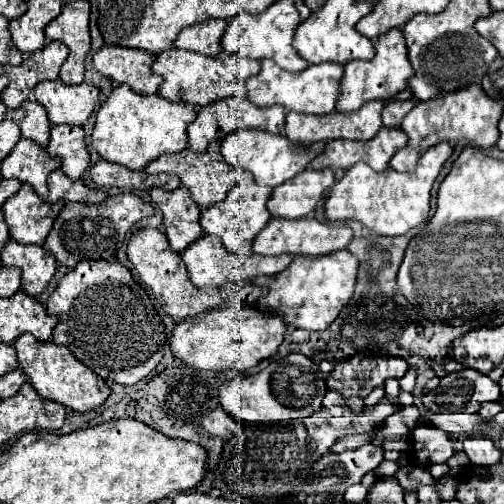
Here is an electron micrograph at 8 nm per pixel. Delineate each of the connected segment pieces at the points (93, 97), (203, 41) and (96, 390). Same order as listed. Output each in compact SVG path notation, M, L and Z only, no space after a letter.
M60 79L44 81L34 89L34 97L46 107L52 125L84 125L94 111L98 93L100 91L94 85L64 85Z
M206 19L204 23L196 23L196 25L190 25L190 27L182 29L178 33L178 39L174 41L174 45L178 49L186 49L186 51L216 57L222 51L220 39L222 39L224 29L226 29L226 21Z
M22 335L16 339L14 349L18 353L18 369L22 373L26 373L30 377L30 383L34 385L34 389L38 391L40 397L44 399L52 399L64 407L70 407L74 411L90 411L98 405L102 405L108 395L110 395L110 387L108 383L98 377L96 373L92 373L84 363L76 361L76 357L72 357L72 353L56 343L40 343L36 341L36 337L32 335Z

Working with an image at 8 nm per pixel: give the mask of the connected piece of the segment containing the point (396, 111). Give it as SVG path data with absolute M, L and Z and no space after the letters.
M390 101L384 105L384 111L382 111L382 123L386 127L398 127L402 117L414 107L416 103L414 101Z

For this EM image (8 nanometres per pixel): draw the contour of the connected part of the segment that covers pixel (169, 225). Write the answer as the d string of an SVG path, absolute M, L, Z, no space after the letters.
M180 185L174 191L154 187L150 191L150 197L164 213L164 233L174 251L184 251L202 235L200 209L192 201L188 187Z

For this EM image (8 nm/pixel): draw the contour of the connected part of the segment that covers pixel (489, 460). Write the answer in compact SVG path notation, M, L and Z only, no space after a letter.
M470 437L464 441L464 453L472 465L494 465L500 461L502 451L488 437Z

